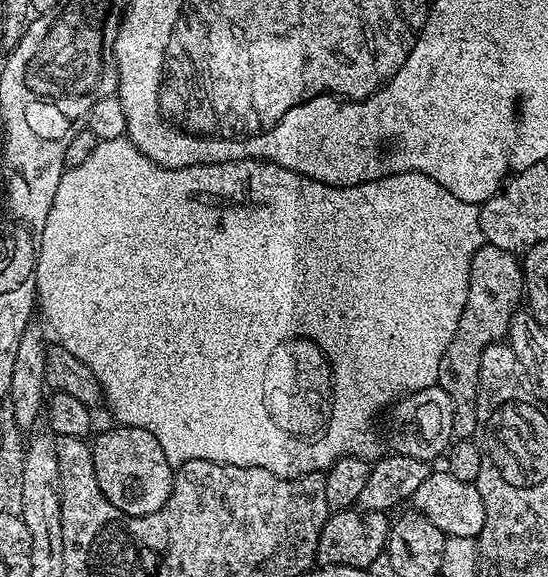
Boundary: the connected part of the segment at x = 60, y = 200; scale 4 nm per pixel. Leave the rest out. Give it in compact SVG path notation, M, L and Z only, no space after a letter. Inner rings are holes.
M124 136L124 137L122 137L122 138L114 138L114 139L113 139L113 140L99 140L99 141L96 141L96 143L95 143L95 147L94 147L94 148L93 148L93 152L89 152L89 156L88 156L88 157L87 157L87 159L85 159L85 160L84 160L84 161L83 161L83 163L82 163L82 164L77 164L77 165L76 165L76 166L68 166L68 167L66 167L66 169L64 169L64 171L63 171L63 175L62 175L62 176L61 176L61 180L60 180L60 181L59 181L59 183L58 183L58 184L57 184L57 196L53 196L53 208L49 208L49 216L48 216L48 217L47 217L47 219L46 219L46 220L45 220L45 224L44 224L44 225L43 225L43 229L42 229L42 231L41 231L41 233L40 233L40 234L39 234L39 235L38 235L38 238L37 238L37 257L36 257L36 259L35 259L35 272L34 272L34 275L35 275L35 296L36 296L36 299L37 299L37 310L38 310L38 313L39 313L39 314L40 314L40 315L41 315L41 314L42 314L42 313L43 313L43 318L44 318L44 319L43 319L43 318L42 318L42 321L43 321L43 322L44 322L44 323L46 323L46 325L47 325L47 326L48 326L48 327L50 327L50 326L49 326L49 325L51 325L51 326L52 326L52 328L53 328L53 329L55 329L55 334L56 334L56 336L57 336L57 337L59 337L59 338L56 338L56 339L59 339L59 340L61 340L61 345L62 345L62 346L64 346L64 347L65 347L65 349L67 349L67 350L68 350L68 351L69 351L69 352L73 352L73 356L77 356L77 360L81 360L81 361L82 361L82 362L84 362L84 363L85 363L85 364L89 364L89 368L90 368L90 369L91 369L91 371L92 371L92 372L93 372L93 376L97 376L97 380L98 380L98 381L99 381L99 384L100 384L100 386L101 386L101 388L102 388L102 389L103 389L103 396L104 396L104 399L105 399L105 406L108 406L108 408L109 408L109 409L111 409L111 414L112 414L112 416L113 416L113 417L115 417L115 419L114 419L114 421L115 421L115 422L116 422L116 423L118 423L118 425L120 425L120 426L132 426L132 427L133 427L133 428L145 428L145 432L149 432L149 433L151 433L151 434L152 434L152 436L153 436L153 437L155 437L155 438L156 438L156 440L157 440L157 444L161 444L161 452L165 452L165 460L169 460L169 464L170 464L170 465L171 465L171 467L173 467L173 468L177 468L177 467L178 467L178 466L180 466L180 465L181 465L181 464L185 464L185 463L186 463L186 462L188 462L188 461L189 461L189 460L209 460L209 461L210 461L210 462L224 462L224 463L225 463L225 464L233 464L233 465L234 465L234 466L256 466L256 467L257 467L257 468L265 468L265 469L266 469L266 470L272 470L272 472L273 472L273 473L276 473L276 472L277 472L277 471L279 471L279 466L283 466L283 462L287 462L287 466L291 466L291 470L293 470L293 469L294 469L294 464L297 464L297 463L299 463L299 464L301 464L301 465L304 465L304 466L308 466L308 467L309 467L309 468L310 468L310 470L311 470L311 471L312 471L312 472L323 472L323 471L326 471L326 470L327 470L327 469L328 469L328 468L330 468L330 467L331 467L331 465L333 465L333 464L334 464L334 463L335 463L335 460L336 460L336 458L345 458L345 457L348 457L348 456L359 456L359 455L362 455L362 454L363 454L363 453L364 453L364 452L367 452L367 451L363 451L363 450L367 450L367 449L369 449L369 448L370 448L370 446L371 446L371 434L370 434L370 432L369 432L369 431L367 431L367 425L369 425L369 424L370 424L370 422L371 422L371 421L373 421L373 420L374 420L374 418L375 418L375 413L377 413L377 412L378 412L378 410L383 410L383 409L384 409L384 410L383 410L383 411L386 411L386 410L387 410L387 409L388 409L388 407L390 407L390 406L391 406L391 405L392 405L392 403L394 403L394 402L395 402L395 401L396 401L396 400L398 400L398 399L400 399L400 398L402 398L402 397L403 397L403 395L405 395L405 394L412 394L412 393L413 393L413 392L417 392L417 391L418 391L418 390L424 390L424 389L425 389L425 388L429 388L429 387L430 387L430 386L434 386L434 385L436 385L436 383L438 383L438 380L439 380L439 365L440 365L440 364L441 364L441 356L445 356L445 348L449 348L449 340L453 340L453 332L457 332L457 324L458 324L458 323L459 323L459 321L460 321L460 320L461 320L461 312L462 312L462 311L463 311L463 309L464 309L464 308L465 308L465 304L466 304L466 303L467 303L467 293L468 293L468 292L469 292L469 272L470 272L470 271L471 271L471 261L472 261L472 260L473 260L473 256L474 256L474 255L475 255L475 253L476 253L476 252L477 252L477 251L478 251L478 250L479 250L479 248L480 248L480 246L482 246L482 245L484 245L484 242L485 242L485 239L484 239L484 236L483 236L483 233L482 233L482 232L481 232L481 224L480 224L480 223L479 223L479 206L474 206L474 205L473 205L473 204L469 204L469 203L468 203L468 202L467 202L467 201L465 201L465 199L464 199L464 198L458 198L458 197L457 197L457 196L453 196L453 192L449 192L449 191L448 191L448 190L446 190L446 189L445 189L445 188L441 188L441 184L440 184L440 183L439 183L439 182L438 182L438 181L437 181L437 180L433 180L433 179L432 179L432 178L431 178L431 175L430 175L430 174L418 174L418 173L417 173L417 172L401 172L401 173L400 173L400 174L385 174L385 175L383 175L383 178L382 178L382 179L381 179L381 180L373 180L373 181L372 181L372 182L359 182L359 183L358 183L358 184L357 184L357 185L355 185L355 186L331 186L331 185L330 185L330 184L329 184L329 183L327 183L327 182L318 182L318 181L317 181L317 180L313 180L313 179L312 179L312 178L310 178L310 177L309 177L309 176L305 176L305 175L304 175L304 174L298 174L298 173L297 173L297 172L293 172L293 171L292 171L292 170L291 170L291 169L289 169L289 167L287 167L287 166L279 166L279 165L278 165L278 164L276 164L276 162L264 162L264 161L262 161L262 160L260 160L260 159L257 159L257 158L238 158L238 159L237 159L237 160L229 160L229 161L228 161L228 162L218 162L218 163L217 163L217 164L197 164L197 165L196 165L196 166L158 166L158 165L157 165L157 163L156 163L156 162L153 162L153 161L152 161L152 160L151 160L151 158L149 158L149 157L147 157L147 156L145 156L145 155L144 155L144 154L142 154L142 152L140 152L140 150L139 150L139 149L137 149L137 147L135 147L135 146L134 146L134 144L132 144L132 143L131 143L131 140L130 140L130 138L128 138L128 137L126 137L126 136ZM287 334L296 334L296 335L304 335L304 336L309 336L309 340L313 340L313 341L314 341L314 342L316 342L316 343L317 343L317 345L318 345L318 346L319 346L319 347L320 347L320 348L321 348L321 352L322 352L322 353L323 353L323 355L325 355L325 357L327 357L327 363L329 363L329 364L330 364L330 366L331 366L331 384L332 384L332 387L333 387L333 397L332 397L332 399L331 399L331 401L330 401L330 403L329 403L329 413L328 413L328 414L327 414L327 415L326 415L326 418L325 418L325 429L324 429L324 430L323 430L323 431L322 431L322 434L321 434L321 437L320 437L320 438L319 438L319 439L318 439L318 440L315 440L315 441L312 441L312 442L311 442L311 443L310 443L310 445L308 445L308 447L307 447L307 450L306 450L306 452L305 452L305 453L304 453L304 454L295 454L295 457L296 457L296 458L291 458L291 454L283 454L283 462L279 462L279 450L278 450L278 447L277 447L277 445L276 445L276 442L275 442L275 435L274 435L274 434L273 434L273 433L271 433L271 430L263 430L263 424L262 424L262 423L263 423L263 422L264 422L264 420L265 420L265 416L261 416L261 392L260 392L260 391L259 391L259 383L258 383L258 376L259 376L259 373L261 373L261 364L262 364L262 363L263 363L263 361L265 361L265 359L266 359L266 355L265 355L265 354L266 354L266 353L267 353L267 351L268 351L268 348L269 348L269 346L270 346L270 345L273 345L273 346L276 346L276 343L279 343L279 342L280 342L280 341L281 341L281 340L283 340L283 339L285 339L285 336L286 336L286 335L287 335Z

